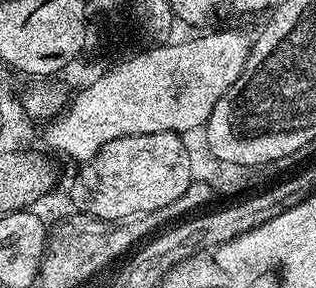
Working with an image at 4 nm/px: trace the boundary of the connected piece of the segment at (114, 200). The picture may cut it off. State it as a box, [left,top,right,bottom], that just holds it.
[69,133,195,223]

